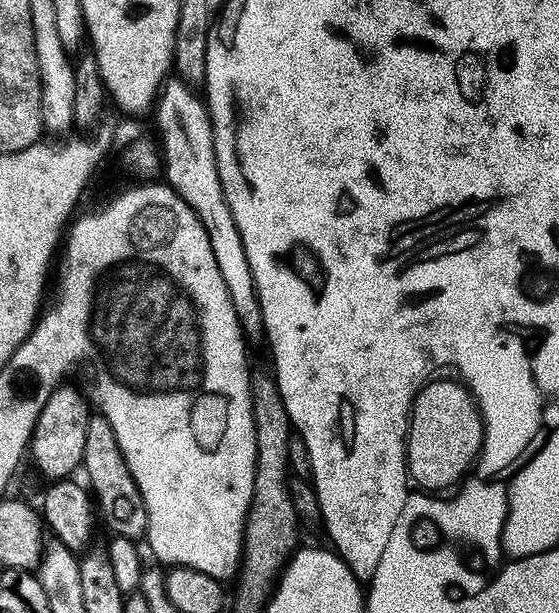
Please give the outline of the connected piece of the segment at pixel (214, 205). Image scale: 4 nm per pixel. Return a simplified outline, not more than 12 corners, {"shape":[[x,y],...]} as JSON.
{"shape":[[167,80],[157,108],[164,181],[208,231],[249,342],[265,329],[220,183],[205,100]]}

